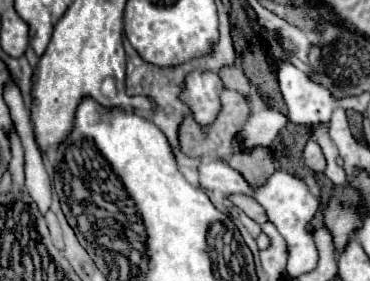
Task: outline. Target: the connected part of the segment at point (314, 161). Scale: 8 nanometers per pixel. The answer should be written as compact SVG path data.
M315 144L315 154L307 154L305 152L305 164L313 170L313 172L323 172L325 170L325 166L327 166L327 162L325 162L325 156L323 156L323 152L321 152L321 148Z

